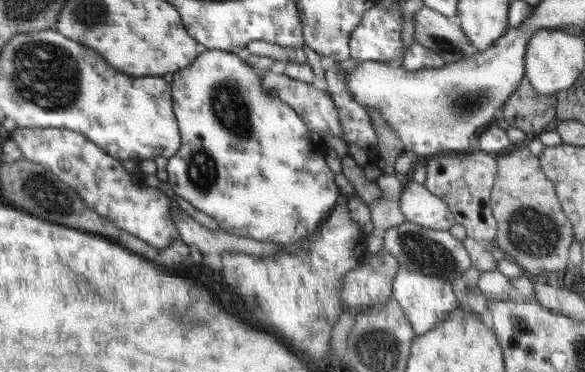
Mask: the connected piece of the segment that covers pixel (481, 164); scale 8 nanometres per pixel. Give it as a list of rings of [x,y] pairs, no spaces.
[[[474,150],[469,153],[440,153],[428,160],[426,180],[423,185],[436,196],[447,202],[453,213],[454,223],[466,228],[467,237],[493,243],[497,233],[496,219],[490,208],[491,188],[497,177],[497,158],[492,153]]]

